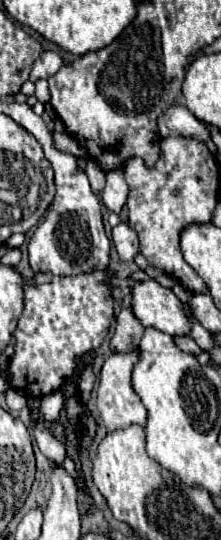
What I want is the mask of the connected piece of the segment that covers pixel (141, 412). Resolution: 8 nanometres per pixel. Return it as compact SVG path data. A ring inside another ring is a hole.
M139 347L127 353L111 353L111 357L105 361L101 369L99 379L99 391L97 391L97 407L101 411L101 417L109 431L127 429L129 425L143 425L147 423L147 409L139 401L139 395L135 389L131 389L131 373L135 367L135 361L139 361Z

